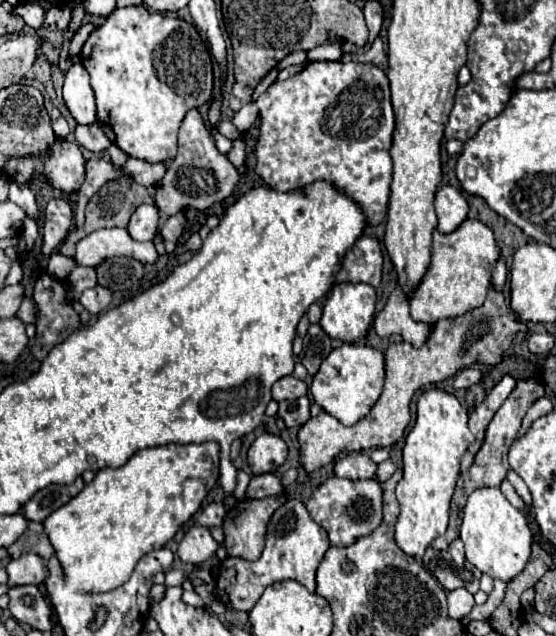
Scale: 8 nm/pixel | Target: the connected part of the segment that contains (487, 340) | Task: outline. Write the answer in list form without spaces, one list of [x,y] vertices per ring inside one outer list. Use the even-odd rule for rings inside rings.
[[[490,286],[488,298],[480,308],[474,308],[458,318],[438,320],[424,346],[414,348],[410,342],[390,344],[386,350],[386,384],[380,400],[374,408],[354,426],[344,426],[334,416],[320,412],[310,418],[298,432],[298,440],[302,444],[302,464],[306,472],[312,472],[320,466],[330,464],[342,452],[364,452],[370,448],[390,448],[402,436],[406,426],[410,424],[410,402],[416,390],[424,388],[436,380],[448,380],[458,370],[470,368],[474,364],[496,366],[502,354],[510,348],[514,334],[520,330],[520,322],[510,314],[506,306],[506,298],[502,292]]]

